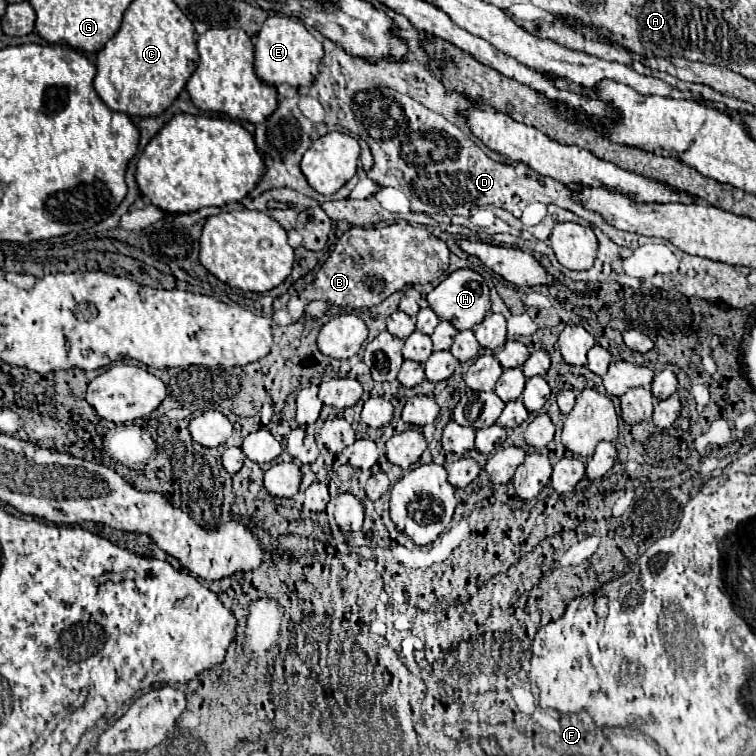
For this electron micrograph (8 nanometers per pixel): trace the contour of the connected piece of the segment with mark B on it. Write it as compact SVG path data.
M395 223L373 229L351 227L339 237L335 249L321 265L315 281L289 299L287 311L291 321L299 323L303 321L311 301L325 301L329 305L349 309L367 309L379 305L395 291L401 291L405 285L425 285L437 281L447 267L447 245L423 227L413 227L409 223Z

